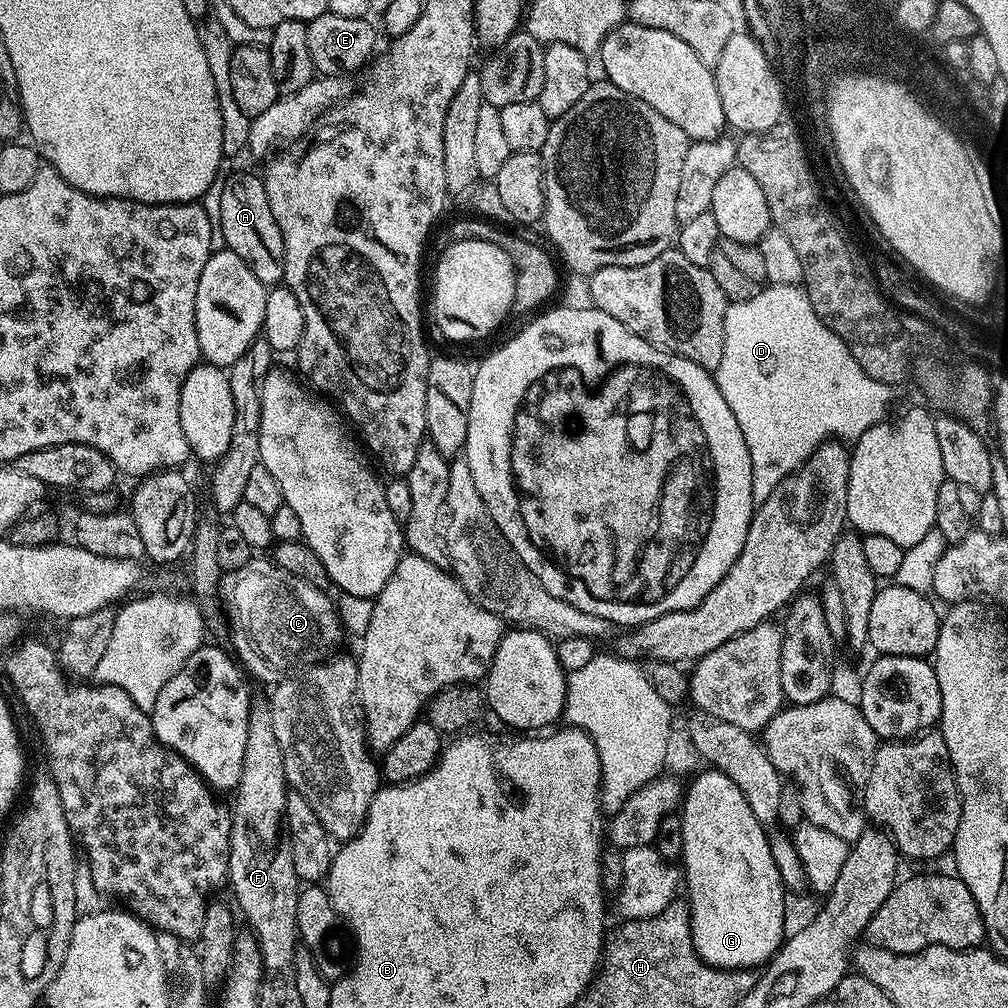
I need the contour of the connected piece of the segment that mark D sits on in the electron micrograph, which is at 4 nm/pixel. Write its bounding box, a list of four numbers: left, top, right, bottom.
[714,284,893,505]

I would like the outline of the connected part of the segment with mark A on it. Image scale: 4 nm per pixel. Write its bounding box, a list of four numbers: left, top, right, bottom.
[221,172,284,286]

